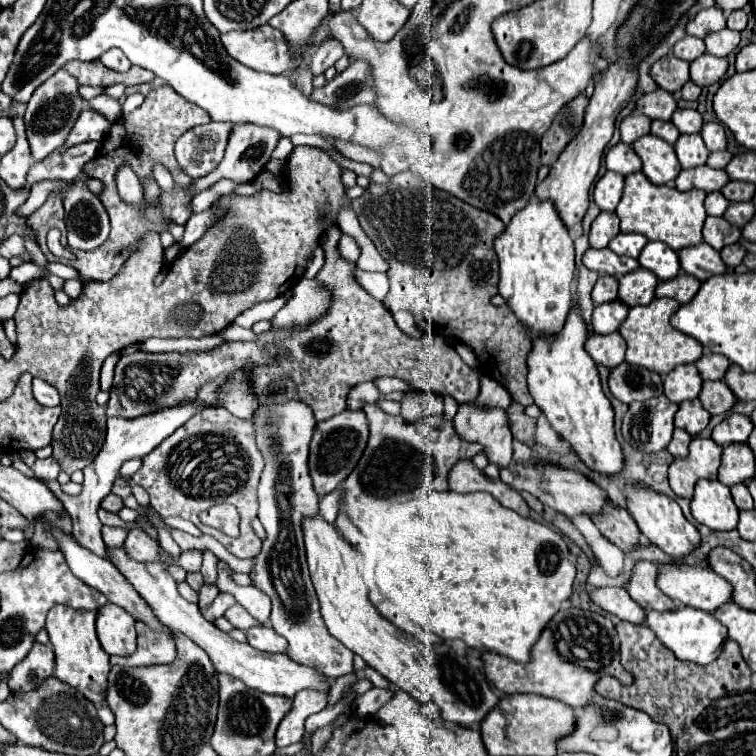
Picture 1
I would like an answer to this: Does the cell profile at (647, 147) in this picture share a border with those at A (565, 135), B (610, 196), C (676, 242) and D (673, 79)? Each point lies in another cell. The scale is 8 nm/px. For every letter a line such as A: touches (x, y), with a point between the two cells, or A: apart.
A: apart
B: apart
C: touches (652, 182)
D: apart

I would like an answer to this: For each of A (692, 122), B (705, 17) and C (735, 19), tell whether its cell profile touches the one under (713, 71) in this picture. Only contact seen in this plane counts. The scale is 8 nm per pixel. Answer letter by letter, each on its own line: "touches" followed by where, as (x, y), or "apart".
A: apart
B: apart
C: apart

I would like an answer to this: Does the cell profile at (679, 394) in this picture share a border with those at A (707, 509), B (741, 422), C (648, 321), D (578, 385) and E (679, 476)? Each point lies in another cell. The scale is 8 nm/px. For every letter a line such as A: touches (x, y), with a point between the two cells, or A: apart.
A: apart
B: apart
C: touches (679, 365)
D: apart
E: apart

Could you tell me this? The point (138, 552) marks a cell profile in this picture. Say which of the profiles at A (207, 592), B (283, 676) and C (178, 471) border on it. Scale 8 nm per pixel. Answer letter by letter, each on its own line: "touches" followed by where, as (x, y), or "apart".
A: apart
B: touches (135, 559)
C: apart

